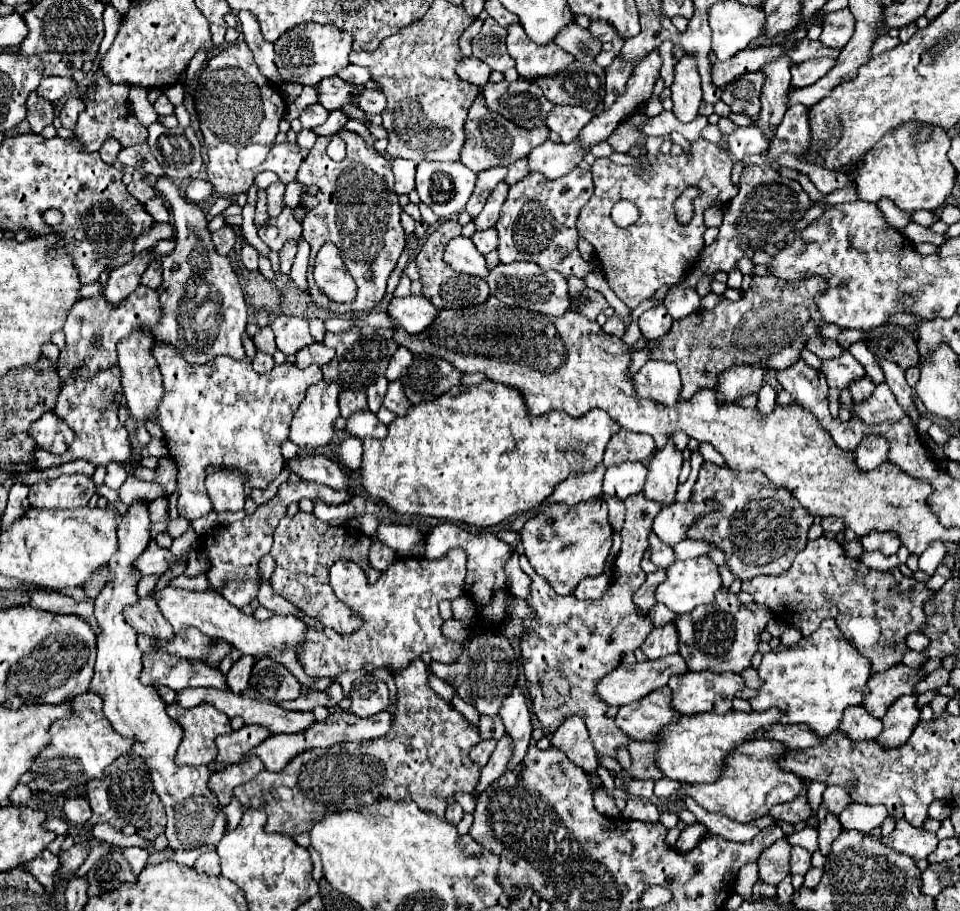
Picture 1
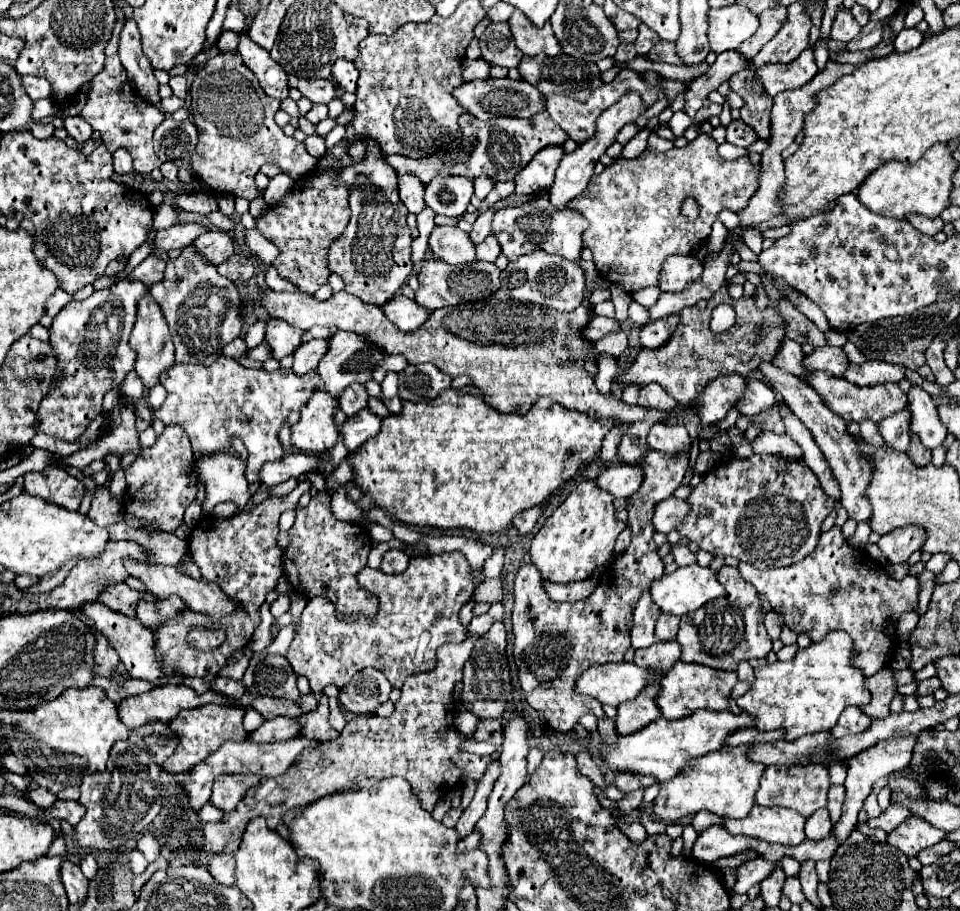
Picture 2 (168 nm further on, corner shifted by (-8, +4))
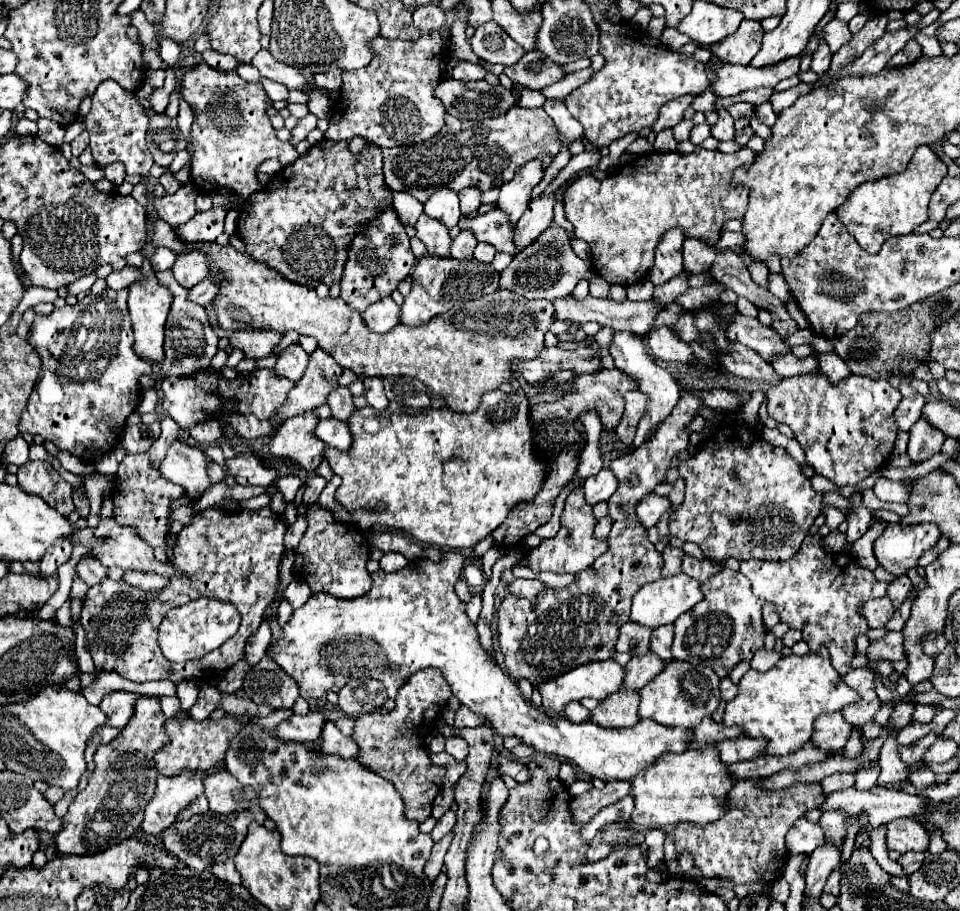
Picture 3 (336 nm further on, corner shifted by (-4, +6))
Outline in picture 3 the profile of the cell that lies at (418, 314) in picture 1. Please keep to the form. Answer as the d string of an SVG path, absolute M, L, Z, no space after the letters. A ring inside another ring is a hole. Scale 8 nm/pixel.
M388 296L388 298L382 298L374 304L370 304L370 308L366 308L362 312L362 318L366 320L366 324L372 332L382 334L398 324L398 312L400 312L400 306L396 306L396 302Z

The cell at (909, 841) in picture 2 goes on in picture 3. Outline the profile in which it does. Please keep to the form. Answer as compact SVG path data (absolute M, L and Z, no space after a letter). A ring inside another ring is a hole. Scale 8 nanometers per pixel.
M914 818L892 820L886 826L886 844L890 850L896 850L900 854L910 852L910 850L924 852L928 850L928 842L930 842L930 834Z

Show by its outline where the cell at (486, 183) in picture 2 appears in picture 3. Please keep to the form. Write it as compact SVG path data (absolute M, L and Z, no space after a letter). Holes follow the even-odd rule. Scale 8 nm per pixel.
M464 188L458 192L458 198L460 198L460 208L462 208L462 214L468 216L470 212L478 210L480 206L480 190L478 188Z

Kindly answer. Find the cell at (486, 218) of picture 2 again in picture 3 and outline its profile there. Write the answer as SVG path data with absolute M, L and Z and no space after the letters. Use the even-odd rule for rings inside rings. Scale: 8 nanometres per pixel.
M470 230L460 232L460 234L454 238L452 246L450 246L450 258L458 258L458 260L468 260L468 258L472 258L476 244L478 244L478 242L476 242L476 238L474 238L474 234L472 234Z

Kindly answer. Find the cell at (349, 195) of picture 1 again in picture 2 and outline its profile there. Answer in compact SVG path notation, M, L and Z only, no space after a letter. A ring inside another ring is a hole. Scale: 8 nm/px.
M358 138L354 140L342 140L340 144L336 144L334 148L326 150L326 154L318 160L318 170L326 172L328 168L334 168L338 162L338 174L334 174L334 178L344 180L344 184L350 190L350 210L352 210L352 218L344 230L344 234L340 238L336 238L328 250L328 270L338 274L344 280L344 292L360 298L366 304L374 304L374 306L384 306L394 294L396 290L400 290L410 272L412 272L412 262L410 262L410 228L406 224L406 206L402 206L400 198L398 198L398 174L394 174L392 166L386 166L386 158L382 158L382 154L378 154L380 146L378 142L374 142L374 138L362 138L362 142L370 142L370 154L366 154L366 158L362 158L362 162L350 162L350 154L346 154L346 146L350 146L350 142L358 142Z

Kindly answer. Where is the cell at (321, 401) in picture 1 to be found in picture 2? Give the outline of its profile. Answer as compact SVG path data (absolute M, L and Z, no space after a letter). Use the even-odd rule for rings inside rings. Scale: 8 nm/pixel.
M316 390L302 408L300 422L292 426L292 444L308 454L320 454L336 444L338 430L334 412L338 402L324 390Z

